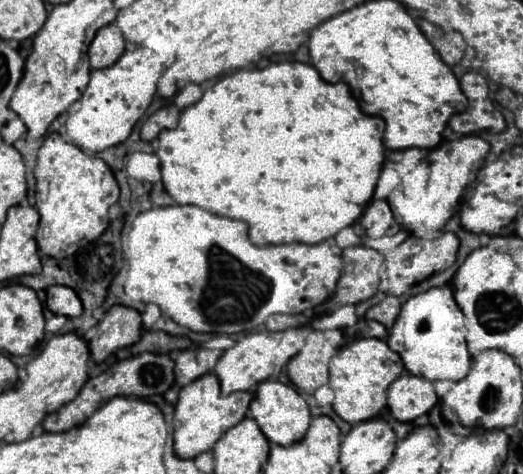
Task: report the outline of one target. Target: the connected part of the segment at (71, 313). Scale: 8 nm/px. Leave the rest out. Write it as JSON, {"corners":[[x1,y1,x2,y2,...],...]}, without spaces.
{"corners":[[53,285,47,289,47,309,55,315,63,317,77,317,83,311,83,305,79,307,79,297,73,289,63,285]]}

